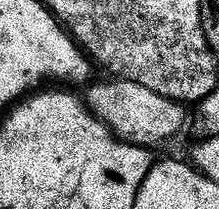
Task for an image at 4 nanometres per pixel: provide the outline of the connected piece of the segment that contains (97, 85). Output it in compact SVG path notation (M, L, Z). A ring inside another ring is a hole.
M118 76L110 79L112 82L95 82L92 81L86 87L85 101L91 111L97 115L104 124L115 133L116 138L120 138L123 142L131 142L134 146L146 146L148 148L155 148L158 142L167 142L170 138L175 138L183 130L183 125L188 125L189 114L186 114L184 107L176 102L173 98L166 98L165 96L153 92L153 88L145 88L145 84L137 84L131 82L127 78Z

